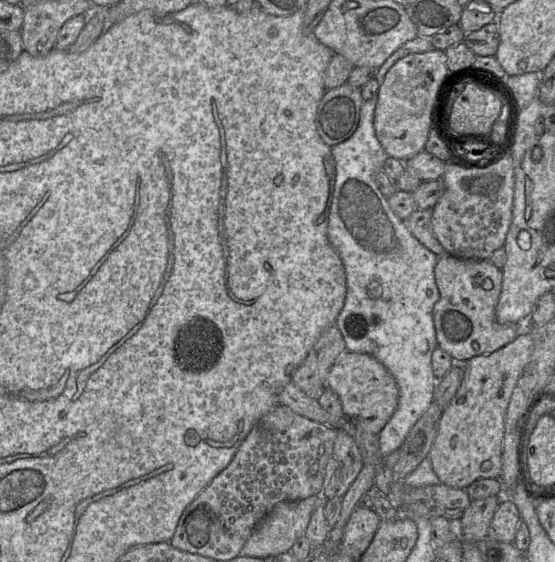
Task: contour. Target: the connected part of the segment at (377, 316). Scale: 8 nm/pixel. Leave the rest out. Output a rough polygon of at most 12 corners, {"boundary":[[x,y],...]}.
{"boundary":[[364,101],[332,146],[328,239],[346,273],[346,349],[395,379],[385,457],[438,379],[439,257],[390,208]]}

